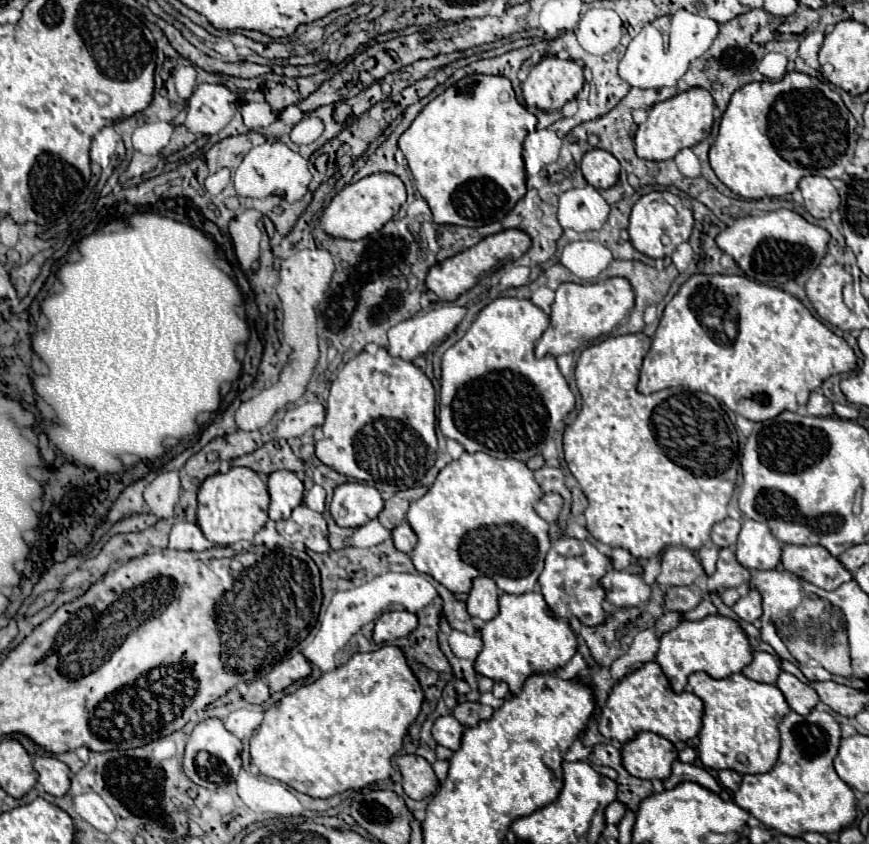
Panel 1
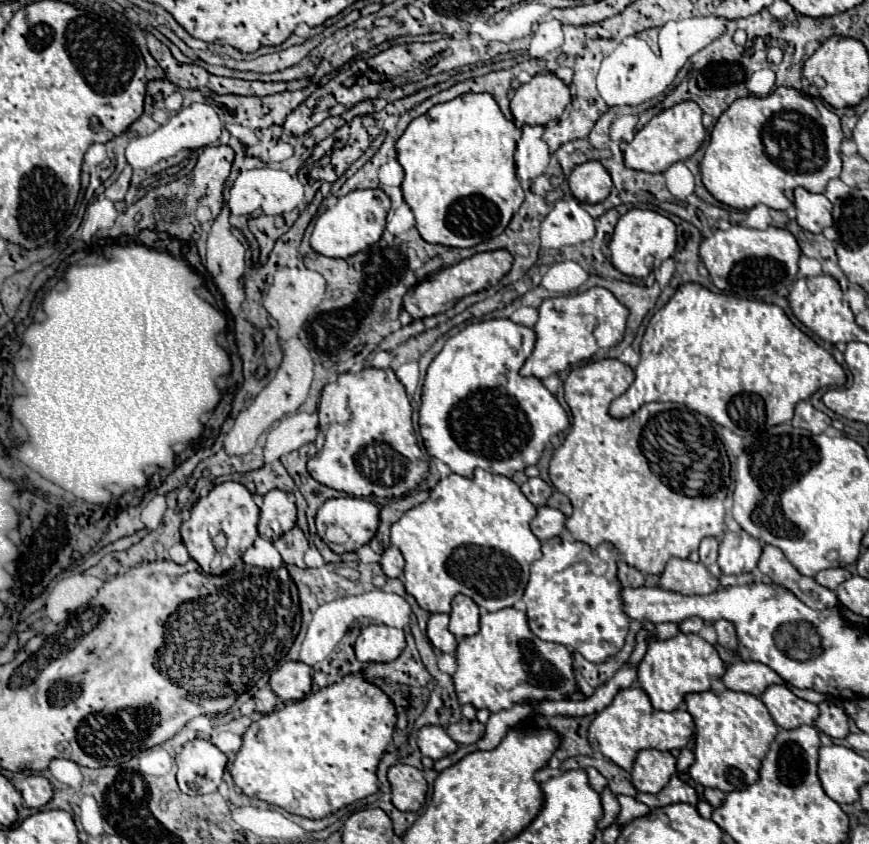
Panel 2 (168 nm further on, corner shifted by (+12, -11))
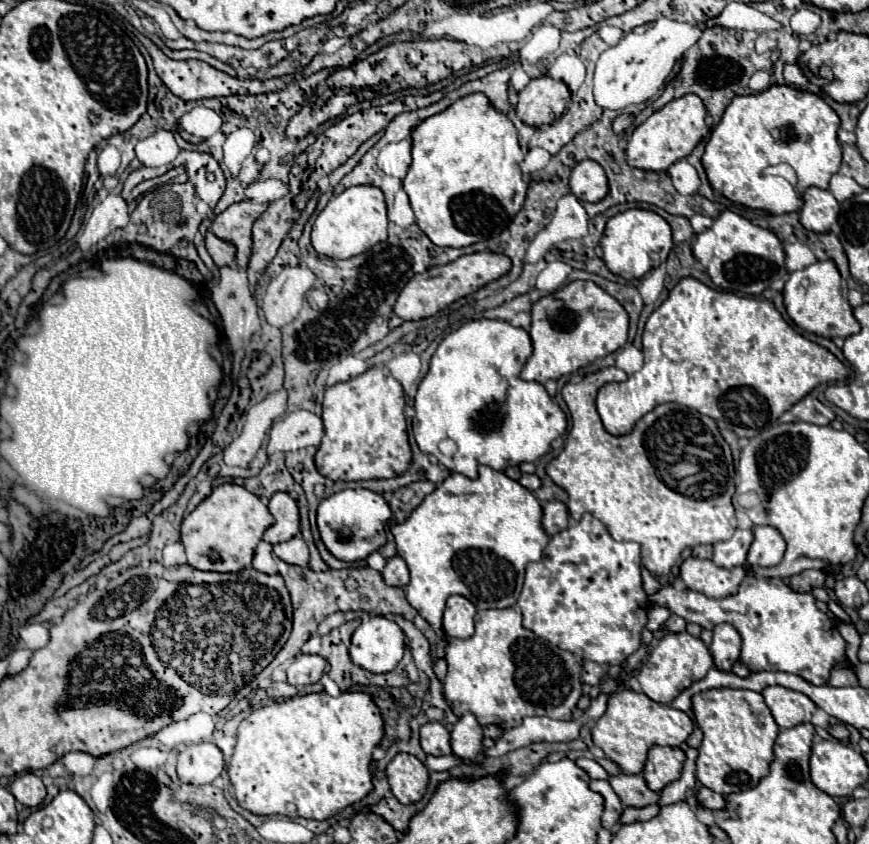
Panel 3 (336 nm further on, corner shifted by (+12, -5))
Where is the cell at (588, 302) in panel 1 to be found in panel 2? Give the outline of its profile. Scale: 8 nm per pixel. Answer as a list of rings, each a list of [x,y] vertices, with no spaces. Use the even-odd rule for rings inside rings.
[[[589,288],[579,294],[549,298],[539,306],[539,320],[535,324],[537,342],[533,354],[521,368],[523,376],[547,378],[565,370],[567,366],[591,358],[599,348],[611,348],[623,340],[627,308],[615,302],[615,296],[603,288]]]

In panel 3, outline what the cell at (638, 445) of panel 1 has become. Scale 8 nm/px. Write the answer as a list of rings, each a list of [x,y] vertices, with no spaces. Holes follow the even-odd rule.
[[[611,366],[585,376],[577,384],[565,384],[563,400],[571,412],[571,432],[563,452],[551,460],[545,470],[547,476],[569,494],[567,508],[573,520],[579,520],[583,512],[591,512],[609,528],[615,540],[639,542],[643,566],[653,576],[663,576],[669,574],[671,568],[679,562],[679,556],[685,548],[715,544],[733,536],[737,528],[735,508],[731,504],[731,496],[735,492],[733,456],[713,418],[673,402],[661,404],[645,414],[645,420],[637,422],[633,432],[627,436],[617,438],[605,432],[595,410],[595,394],[603,384],[623,380],[627,380],[627,374]]]

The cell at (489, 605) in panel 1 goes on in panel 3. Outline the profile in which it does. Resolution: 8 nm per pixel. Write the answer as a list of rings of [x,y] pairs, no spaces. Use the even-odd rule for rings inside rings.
[[[449,596],[443,614],[443,630],[449,638],[471,638],[473,636],[473,616],[475,606],[463,596]]]

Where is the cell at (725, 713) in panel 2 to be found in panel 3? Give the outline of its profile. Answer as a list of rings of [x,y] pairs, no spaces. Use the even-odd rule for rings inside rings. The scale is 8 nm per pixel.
[[[713,688],[693,696],[693,712],[697,726],[705,738],[697,758],[697,780],[723,796],[755,788],[763,776],[769,774],[773,744],[779,732],[771,710],[763,704],[763,696],[753,690]]]

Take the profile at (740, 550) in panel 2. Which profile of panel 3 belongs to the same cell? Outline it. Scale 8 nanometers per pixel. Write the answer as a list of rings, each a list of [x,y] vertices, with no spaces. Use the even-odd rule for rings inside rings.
[[[737,528],[735,534],[725,540],[725,542],[715,542],[715,556],[713,562],[719,564],[721,568],[733,568],[733,566],[743,566],[747,560],[747,552],[753,540],[753,532],[751,530],[741,530]]]

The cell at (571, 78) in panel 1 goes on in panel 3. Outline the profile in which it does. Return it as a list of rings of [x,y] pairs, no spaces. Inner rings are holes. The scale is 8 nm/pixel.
[[[541,76],[531,80],[521,92],[515,106],[517,116],[527,126],[541,126],[559,120],[571,100],[569,88],[561,80]]]

